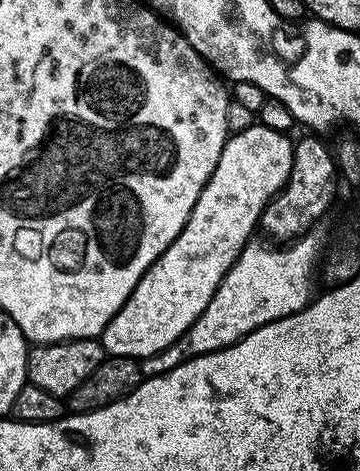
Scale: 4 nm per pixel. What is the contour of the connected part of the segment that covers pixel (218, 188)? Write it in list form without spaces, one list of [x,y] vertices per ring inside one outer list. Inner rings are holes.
[[[260,123],[248,125],[245,129],[236,130],[226,137],[225,146],[219,155],[219,163],[215,163],[215,171],[203,187],[183,231],[179,231],[179,235],[169,244],[167,251],[163,251],[163,255],[159,255],[159,259],[155,259],[153,266],[141,276],[121,310],[109,320],[105,332],[101,334],[99,340],[108,356],[138,359],[153,357],[156,353],[171,347],[171,343],[180,339],[192,327],[195,319],[203,315],[207,303],[211,303],[227,271],[231,271],[231,267],[254,236],[269,200],[287,183],[291,175],[293,146],[294,142],[289,133],[271,131],[271,127]]]

